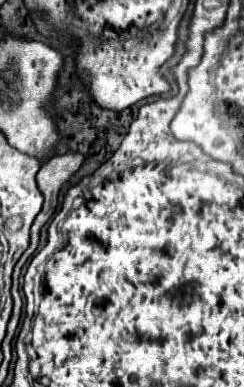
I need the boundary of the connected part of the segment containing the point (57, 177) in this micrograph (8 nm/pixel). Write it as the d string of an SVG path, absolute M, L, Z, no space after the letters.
M66 153L66 155L56 155L52 157L52 161L44 163L42 169L38 171L38 187L44 195L44 209L38 213L38 217L32 223L30 229L30 245L26 249L26 253L22 255L22 259L18 261L18 267L24 267L26 261L32 257L32 253L38 247L40 241L40 229L44 227L44 223L54 215L56 207L58 207L58 193L60 187L80 169L84 157L80 153Z

